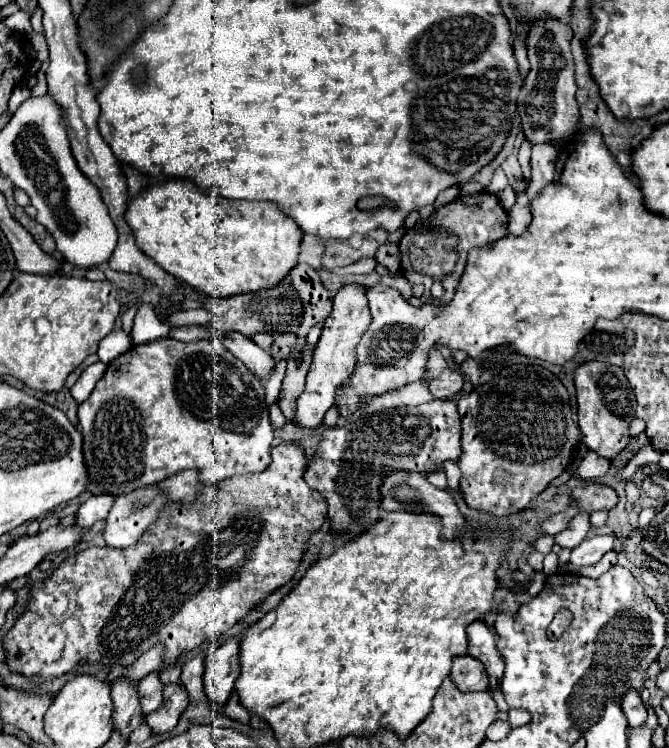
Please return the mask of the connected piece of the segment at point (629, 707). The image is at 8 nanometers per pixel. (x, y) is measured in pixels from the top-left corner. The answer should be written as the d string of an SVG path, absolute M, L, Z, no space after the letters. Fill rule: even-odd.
M639 690L625 692L625 696L621 698L621 708L629 720L629 728L641 726L647 720L647 706L643 704Z

